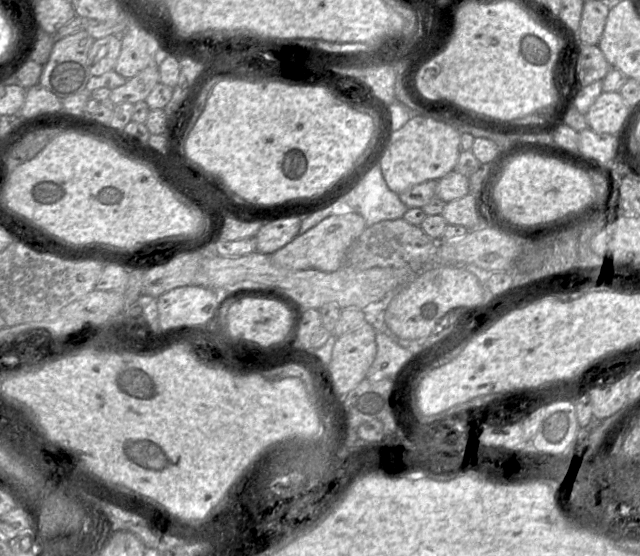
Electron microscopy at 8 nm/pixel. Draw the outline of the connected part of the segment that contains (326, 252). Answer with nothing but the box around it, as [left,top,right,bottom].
[272,213,365,271]

